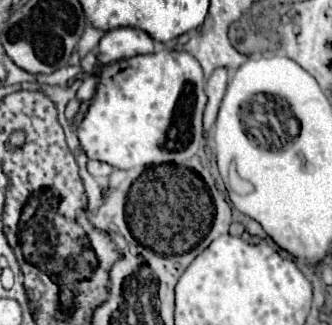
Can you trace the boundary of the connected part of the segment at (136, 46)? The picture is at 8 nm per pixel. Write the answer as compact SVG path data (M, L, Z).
M120 27L106 31L106 35L100 39L98 63L108 65L118 59L152 53L152 51L154 51L154 41L150 39L148 33L132 27Z

